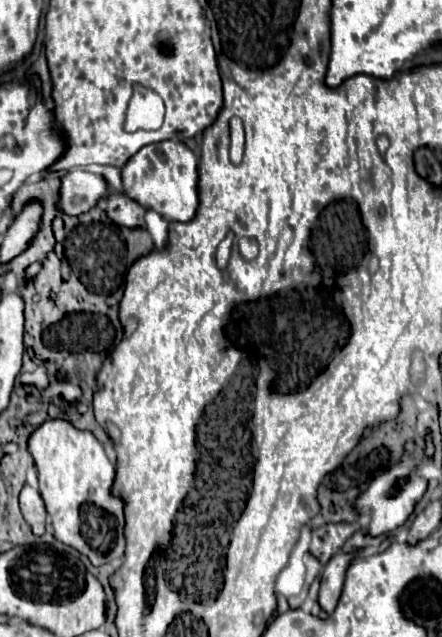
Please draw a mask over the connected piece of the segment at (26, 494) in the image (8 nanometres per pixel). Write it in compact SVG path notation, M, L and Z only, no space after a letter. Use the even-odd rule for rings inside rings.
M26 484L19 495L19 506L22 510L22 516L29 522L32 532L36 536L43 535L45 532L46 508L44 508L40 492ZM40 520L42 520L42 523L36 524Z

